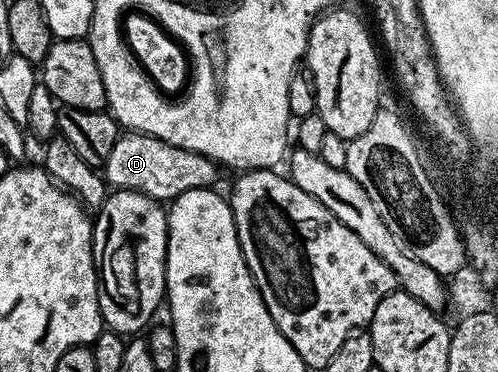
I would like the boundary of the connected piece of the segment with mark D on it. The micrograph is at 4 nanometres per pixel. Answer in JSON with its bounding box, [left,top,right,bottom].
[102,130,221,201]

